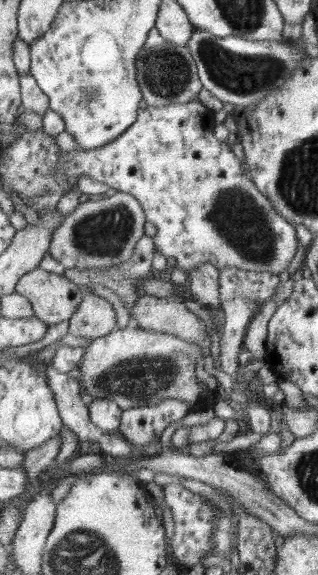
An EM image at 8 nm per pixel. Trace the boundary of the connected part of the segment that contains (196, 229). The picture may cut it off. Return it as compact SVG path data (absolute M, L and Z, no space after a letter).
M199 100L169 106L148 106L146 109L139 111L135 124L131 125L121 137L116 138L109 145L98 149L89 149L88 151L73 150L68 152L62 149L62 154L60 154L62 160L58 160L58 163L60 164L60 169L63 169L68 174L72 190L77 190L81 175L89 175L92 179L104 182L106 185L115 188L118 193L133 194L139 199L139 203L142 204L142 208L145 210L146 221L155 224L157 229L159 229L159 234L155 236L154 240L155 247L161 254L165 254L165 257L175 259L177 267L191 272L197 269L197 267L209 263L220 270L234 267L235 269L253 271L255 273L281 274L281 272L287 271L291 260L295 258L297 245L300 245L298 231L295 229L294 224L289 223L282 215L279 215L271 199L267 198L265 194L261 194L259 187L255 184L250 174L245 174L245 168L243 168L245 164L241 163L239 156L233 152L233 148L229 144L217 138L217 135L214 133L215 125L215 112Z

